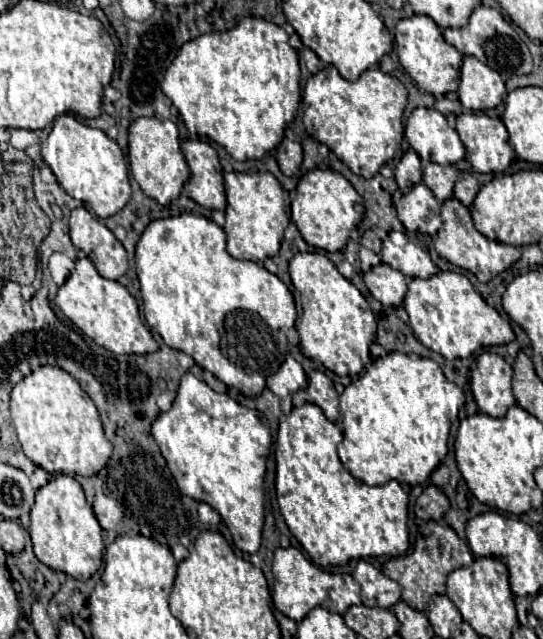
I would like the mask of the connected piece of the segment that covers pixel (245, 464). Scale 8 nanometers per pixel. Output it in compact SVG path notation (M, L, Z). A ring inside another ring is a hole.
M186 372L182 376L176 400L168 412L162 412L152 422L152 436L160 446L160 452L184 496L190 496L198 502L212 506L228 526L232 540L238 550L246 554L256 554L260 548L262 524L264 524L264 472L266 472L266 454L272 446L270 428L264 414L248 410L242 404L234 402L228 394L214 392L208 384L198 380L194 374Z

